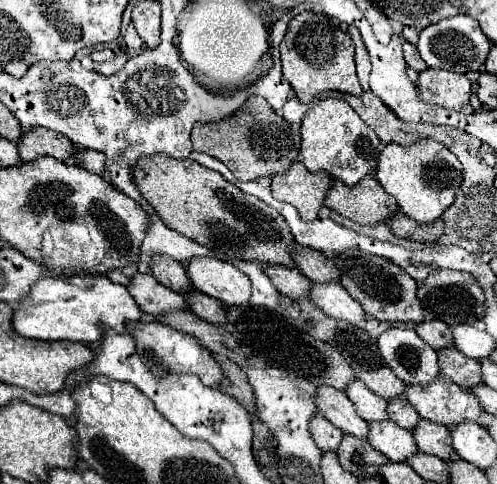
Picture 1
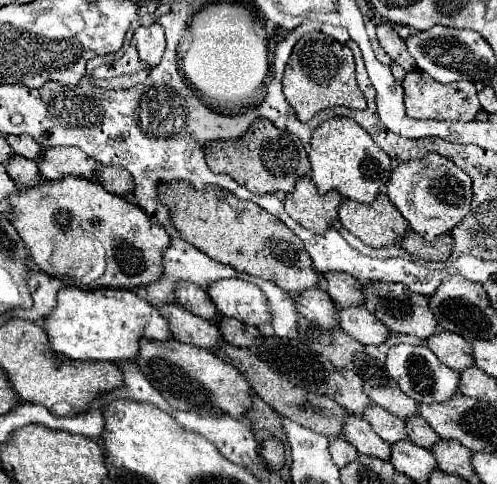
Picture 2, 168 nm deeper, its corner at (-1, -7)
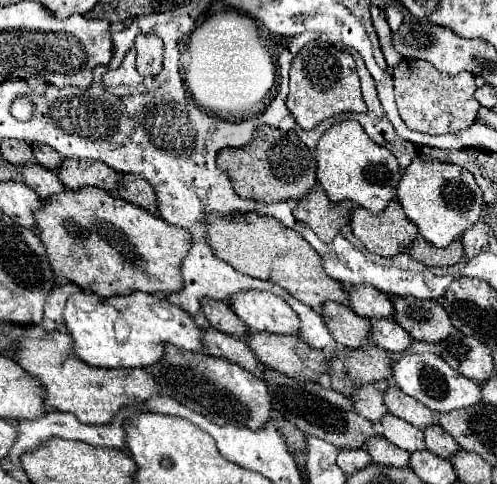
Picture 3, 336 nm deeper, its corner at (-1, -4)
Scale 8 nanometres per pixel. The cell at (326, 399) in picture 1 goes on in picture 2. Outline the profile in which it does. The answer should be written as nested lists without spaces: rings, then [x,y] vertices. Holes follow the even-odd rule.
[[[350,413],[344,417],[344,439],[350,441],[358,449],[358,453],[380,457],[380,459],[390,457],[390,445],[384,439],[380,439],[372,431],[370,423],[360,415]]]

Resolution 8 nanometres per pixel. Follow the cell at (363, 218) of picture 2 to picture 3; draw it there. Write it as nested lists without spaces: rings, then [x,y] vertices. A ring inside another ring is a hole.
[[[392,200],[380,216],[364,208],[352,210],[350,228],[372,254],[386,258],[406,252],[418,236],[418,228],[406,218],[398,200]]]

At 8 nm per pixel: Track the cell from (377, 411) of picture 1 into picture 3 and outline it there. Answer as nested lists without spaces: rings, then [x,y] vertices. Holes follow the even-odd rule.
[[[386,414],[380,422],[378,422],[378,430],[380,434],[390,440],[392,444],[396,444],[398,448],[406,450],[406,452],[416,452],[416,450],[426,450],[426,442],[424,442],[424,432],[412,424],[408,424],[402,418],[396,418],[392,414]]]

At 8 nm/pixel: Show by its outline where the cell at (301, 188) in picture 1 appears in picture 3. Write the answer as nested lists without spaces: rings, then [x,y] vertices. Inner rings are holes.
[[[316,186],[298,202],[294,216],[310,226],[318,238],[322,238],[324,242],[332,242],[334,236],[340,234],[340,230],[350,222],[352,208],[354,206],[348,200],[338,204],[330,202],[326,192]]]

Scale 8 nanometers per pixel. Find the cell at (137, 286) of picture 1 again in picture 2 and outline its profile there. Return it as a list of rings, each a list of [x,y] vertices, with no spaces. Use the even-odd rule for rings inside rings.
[[[162,303],[156,305],[156,309],[164,315],[164,319],[170,321],[170,331],[180,343],[212,349],[216,343],[222,341],[222,335],[214,323],[196,317],[178,303]]]

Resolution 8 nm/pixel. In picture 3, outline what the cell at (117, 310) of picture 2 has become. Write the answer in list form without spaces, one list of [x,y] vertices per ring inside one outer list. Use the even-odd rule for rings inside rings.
[[[76,292],[66,302],[64,320],[68,334],[74,338],[74,354],[98,368],[154,366],[164,354],[164,344],[174,344],[190,352],[204,352],[204,328],[182,308],[168,304],[166,298],[144,292],[112,298],[100,298],[94,292]]]

